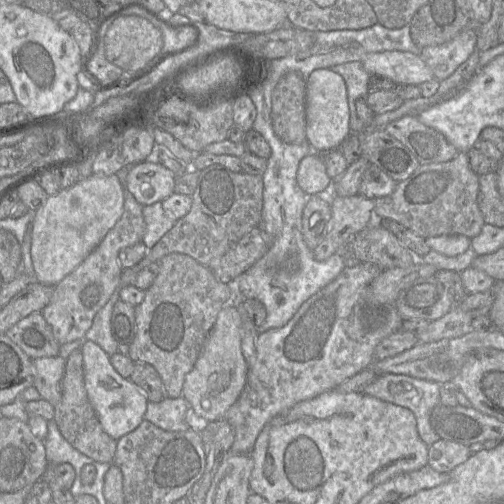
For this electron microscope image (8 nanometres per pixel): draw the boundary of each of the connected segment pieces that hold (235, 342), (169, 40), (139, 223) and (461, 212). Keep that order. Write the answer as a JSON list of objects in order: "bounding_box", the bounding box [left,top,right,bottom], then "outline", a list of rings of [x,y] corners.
[{"bounding_box":[182,304,250,421],"outline":[[[227,304],[220,310],[193,369],[186,375],[183,383],[182,397],[204,421],[223,419],[246,386],[250,367],[243,356],[241,342],[240,312],[234,304]]]},{"bounding_box":[122,10,196,52],"outline":[[[137,10],[126,12],[122,16],[140,16],[155,25],[161,31],[163,37],[163,48],[161,51],[178,52],[192,46],[196,42],[196,39],[194,39],[195,29],[191,26],[173,27],[166,25],[150,14]]]},{"bounding_box":[41,165,146,345],"outline":[[[127,165],[116,173],[124,191],[122,216],[88,257],[54,287],[49,304],[41,311],[42,316],[51,327],[53,335],[60,345],[75,340],[86,340],[85,334],[90,329],[95,315],[120,286],[122,270],[118,261],[119,252],[123,248],[142,242],[146,231],[146,224],[142,214],[144,206],[136,201],[127,189],[126,184],[126,178],[132,166]]]},{"bounding_box":[374,152,485,239],"outline":[[[464,152],[447,162],[420,165],[409,178],[397,184],[391,195],[374,200],[374,217],[394,220],[424,239],[457,234],[472,239],[485,224],[477,203],[478,179],[470,168],[468,153]]]}]

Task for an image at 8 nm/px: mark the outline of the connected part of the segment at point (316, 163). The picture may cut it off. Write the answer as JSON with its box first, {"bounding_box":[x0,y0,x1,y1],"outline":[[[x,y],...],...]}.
{"bounding_box":[297,152,333,196],"outline":[[[312,152],[299,164],[297,182],[308,196],[325,195],[332,189],[333,180],[327,175],[322,155]]]}

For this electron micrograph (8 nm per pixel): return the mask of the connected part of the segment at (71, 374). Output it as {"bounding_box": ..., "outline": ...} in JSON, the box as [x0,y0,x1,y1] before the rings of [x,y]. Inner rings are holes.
{"bounding_box":[54,349,117,463],"outline":[[[81,349],[74,350],[65,360],[65,372],[61,381],[61,401],[54,406],[54,418],[63,437],[79,452],[101,463],[113,463],[117,442],[102,428],[98,417],[93,409],[84,385],[83,355]]]}

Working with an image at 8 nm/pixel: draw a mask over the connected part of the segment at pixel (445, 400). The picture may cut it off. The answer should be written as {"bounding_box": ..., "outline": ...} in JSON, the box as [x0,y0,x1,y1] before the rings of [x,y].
{"bounding_box":[361,374,458,446],"outline":[[[403,374],[381,375],[361,393],[405,407],[412,411],[416,419],[418,435],[427,446],[431,446],[441,439],[430,424],[430,415],[433,408],[439,403],[448,406],[458,405],[456,389],[450,383],[439,385],[436,382],[418,379]]]}

